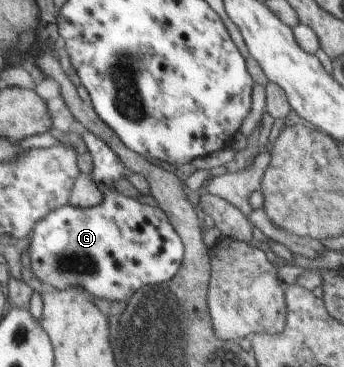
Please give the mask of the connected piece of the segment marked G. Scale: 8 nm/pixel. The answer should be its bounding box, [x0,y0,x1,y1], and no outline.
[28,131,184,302]

